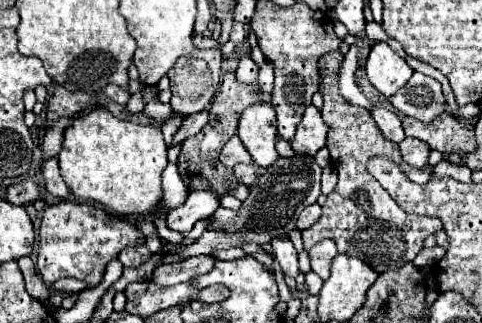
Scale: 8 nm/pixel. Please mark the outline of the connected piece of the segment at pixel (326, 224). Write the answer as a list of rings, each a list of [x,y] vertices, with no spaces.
[[[321,75],[319,91],[325,99],[321,115],[323,115],[325,125],[329,125],[327,147],[331,153],[331,165],[333,165],[333,169],[337,169],[339,181],[337,181],[337,187],[327,195],[321,219],[303,231],[303,247],[311,249],[315,243],[319,243],[325,237],[333,239],[339,253],[365,261],[377,273],[385,273],[385,269],[395,269],[399,265],[413,261],[415,255],[423,249],[425,237],[437,233],[439,229],[443,229],[443,225],[435,217],[405,213],[391,199],[391,195],[371,177],[371,173],[367,171],[367,163],[371,157],[391,159],[401,167],[401,171],[413,183],[419,183],[419,185],[423,185],[431,179],[431,167],[413,169],[413,167],[405,165],[397,145],[387,141],[381,135],[371,113],[363,107],[349,105],[345,99],[339,97],[337,77]]]

